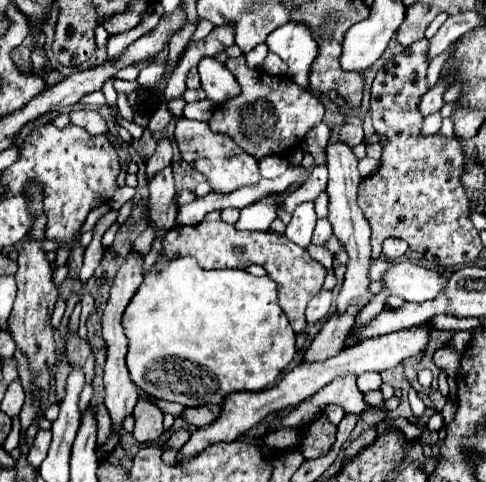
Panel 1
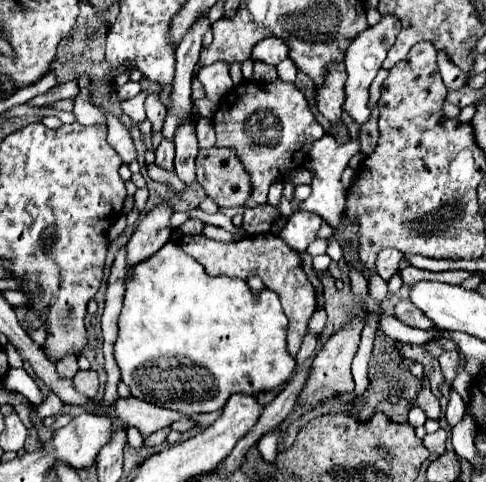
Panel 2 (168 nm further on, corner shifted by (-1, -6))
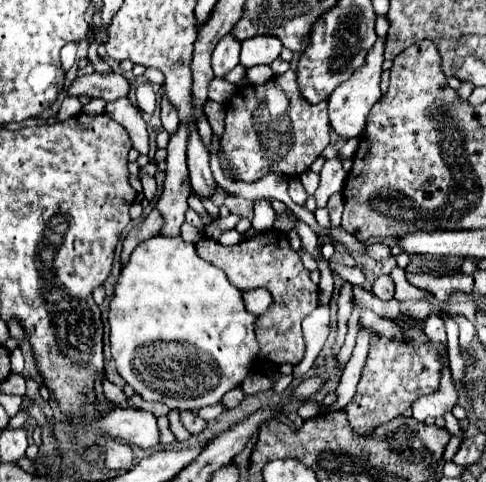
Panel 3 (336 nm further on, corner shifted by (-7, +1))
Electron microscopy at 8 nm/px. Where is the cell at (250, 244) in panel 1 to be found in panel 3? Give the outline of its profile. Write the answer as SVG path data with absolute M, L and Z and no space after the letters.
M270 229L252 239L244 239L232 247L224 247L214 239L204 237L196 245L196 251L202 259L222 269L236 289L250 291L264 287L272 295L272 305L256 321L256 339L260 345L256 363L262 365L256 365L254 371L256 373L262 371L264 365L272 367L280 367L284 363L298 365L304 357L304 337L300 323L318 307L318 285L310 279L310 271L302 265L298 253L290 249L286 235L276 233L276 229Z

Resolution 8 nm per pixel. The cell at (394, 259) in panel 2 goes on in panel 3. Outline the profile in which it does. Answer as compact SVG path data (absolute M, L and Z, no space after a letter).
M374 243L374 245L368 245L368 255L372 257L372 259L386 259L386 257L390 257L390 247L388 245L384 245L384 243Z

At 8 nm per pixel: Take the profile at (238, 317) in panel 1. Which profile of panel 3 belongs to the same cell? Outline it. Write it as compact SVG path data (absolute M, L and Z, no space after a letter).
M152 237L148 241L142 241L128 257L128 261L122 267L122 273L114 285L114 297L110 301L110 309L108 309L108 323L110 323L110 343L112 343L112 357L116 361L118 373L122 375L122 379L144 399L144 401L160 401L164 405L168 405L170 409L176 411L198 411L206 405L216 405L220 403L222 395L234 387L238 387L244 377L252 371L256 357L258 357L258 343L256 343L256 335L254 335L254 321L256 315L248 313L244 309L244 301L242 301L242 293L240 289L236 289L234 285L230 285L230 281L226 279L224 271L220 271L218 267L212 267L208 261L200 259L194 245L186 243L182 237Z

